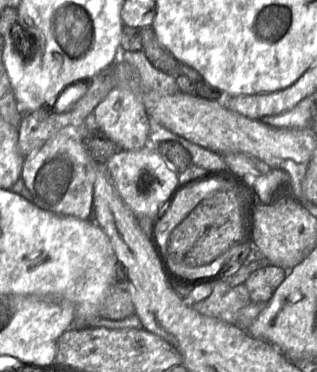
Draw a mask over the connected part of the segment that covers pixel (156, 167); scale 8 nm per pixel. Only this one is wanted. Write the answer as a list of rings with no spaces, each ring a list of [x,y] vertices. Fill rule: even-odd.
[[[151,147],[138,151],[119,151],[106,163],[112,183],[121,199],[137,217],[148,217],[146,228],[152,230],[160,220],[176,190],[182,186],[178,174]]]

